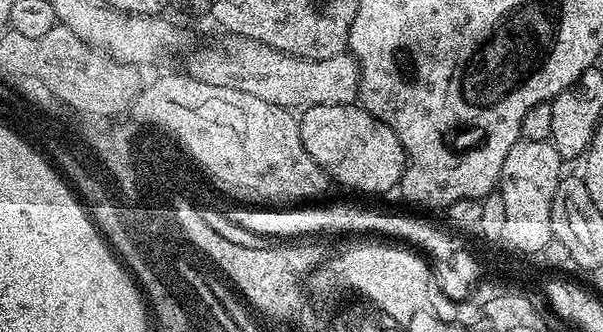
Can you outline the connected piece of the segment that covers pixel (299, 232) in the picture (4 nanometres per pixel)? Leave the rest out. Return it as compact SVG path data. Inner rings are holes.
M231 204L225 210L227 218L236 225L262 235L269 239L300 239L303 237L318 237L320 233L340 235L342 233L378 233L386 239L399 241L417 252L427 256L436 253L438 257L448 257L450 249L458 249L454 243L454 235L445 232L438 226L412 215L402 213L384 213L378 209L360 205L301 205L297 207L253 207L250 205Z

